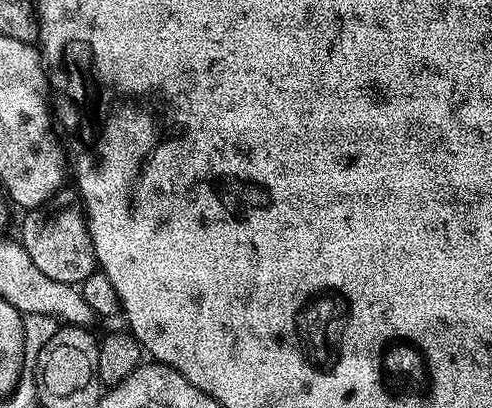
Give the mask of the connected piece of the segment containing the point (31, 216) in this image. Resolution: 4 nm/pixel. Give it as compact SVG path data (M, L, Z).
M52 198L42 207L30 209L23 220L23 229L17 233L25 254L33 258L37 270L53 278L53 282L78 285L91 272L96 271L95 254L85 227L85 216L80 205L66 204L60 198Z

